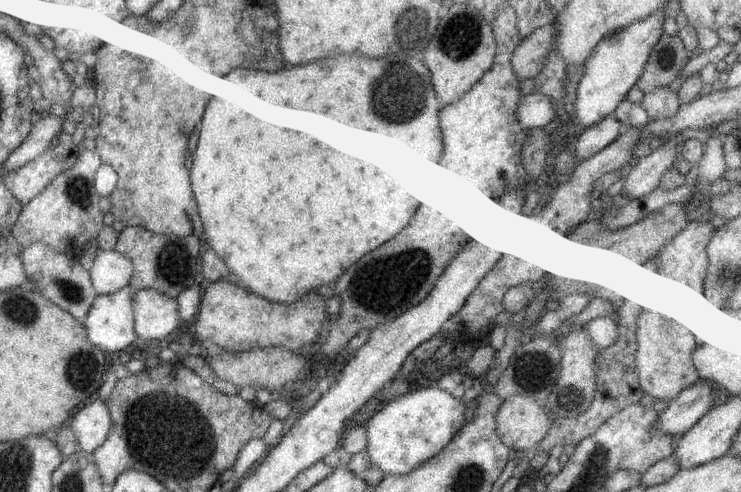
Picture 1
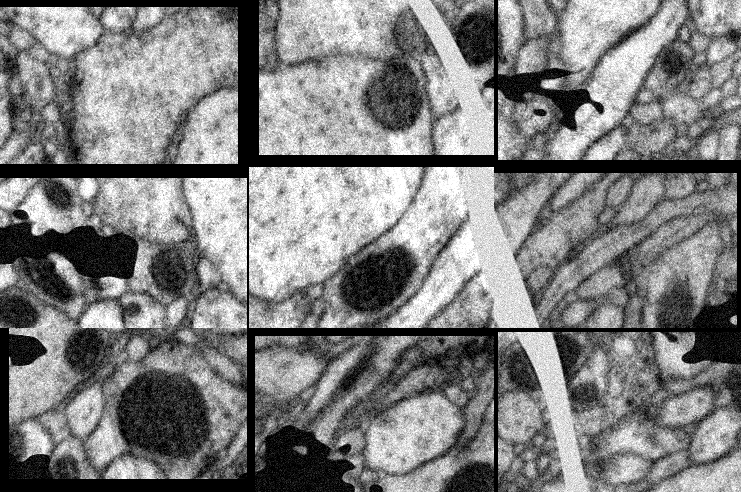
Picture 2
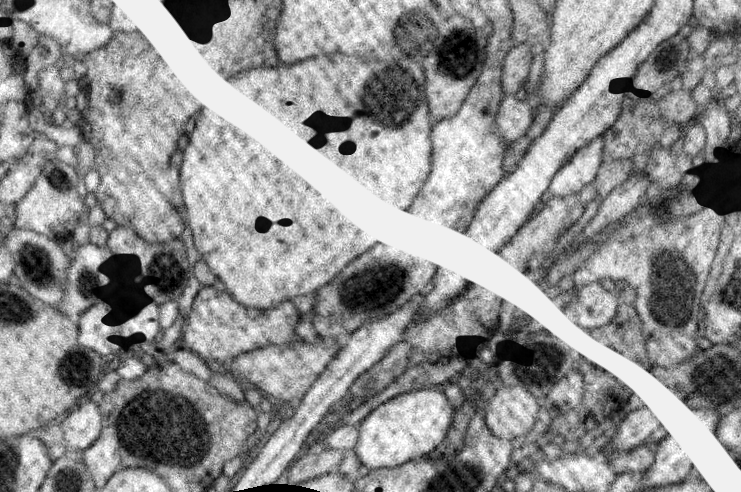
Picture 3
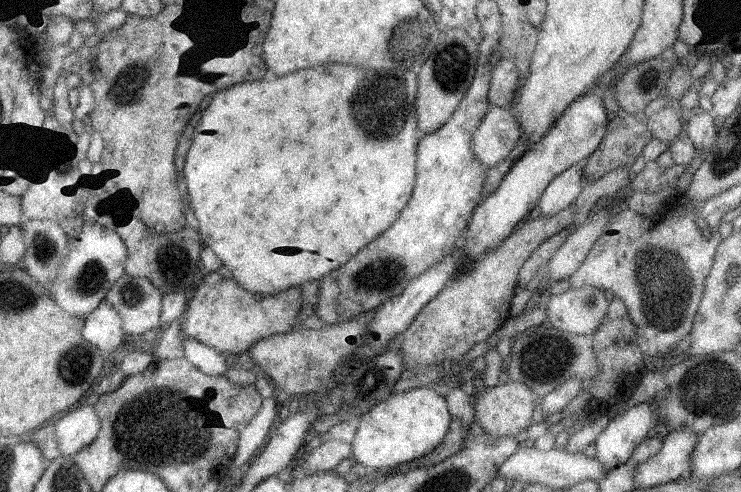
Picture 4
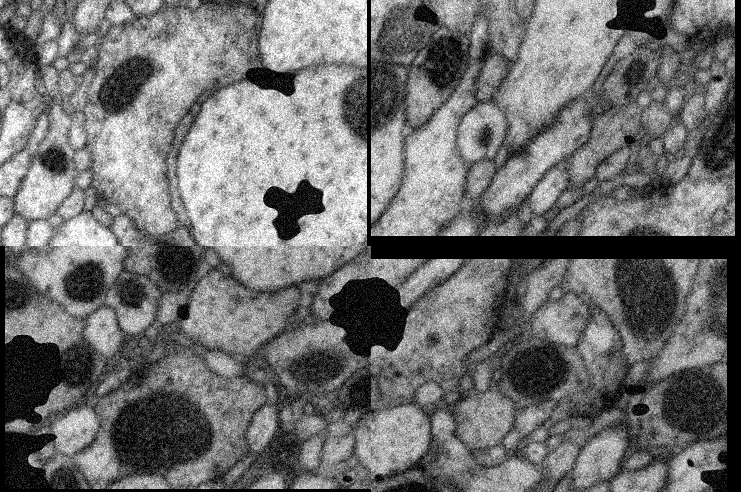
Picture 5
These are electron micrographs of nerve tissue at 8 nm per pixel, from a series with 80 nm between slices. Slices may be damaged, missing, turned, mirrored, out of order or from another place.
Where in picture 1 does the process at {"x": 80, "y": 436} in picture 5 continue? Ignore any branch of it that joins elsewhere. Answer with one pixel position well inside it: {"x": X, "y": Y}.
{"x": 90, "y": 426}

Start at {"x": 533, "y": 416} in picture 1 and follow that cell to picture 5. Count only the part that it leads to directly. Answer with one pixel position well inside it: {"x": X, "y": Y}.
{"x": 481, "y": 420}

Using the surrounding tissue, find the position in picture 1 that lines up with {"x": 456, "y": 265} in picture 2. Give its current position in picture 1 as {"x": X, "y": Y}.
{"x": 466, "y": 270}

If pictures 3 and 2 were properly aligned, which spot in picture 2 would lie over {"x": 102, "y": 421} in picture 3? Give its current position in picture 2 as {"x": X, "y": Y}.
{"x": 98, "y": 411}

